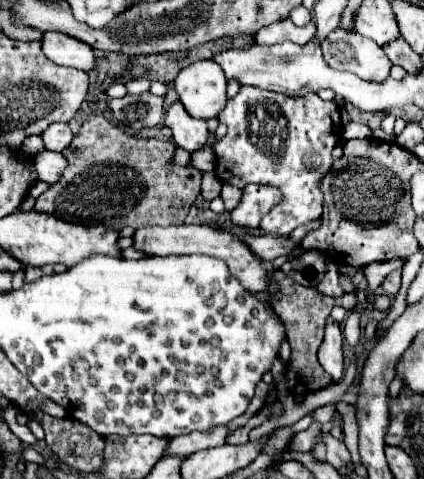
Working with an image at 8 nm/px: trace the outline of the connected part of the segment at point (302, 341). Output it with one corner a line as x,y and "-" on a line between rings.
275,272
273,274
279,286
279,292
273,294
271,306
273,310
285,320
287,324
287,340
291,344
291,362
287,366
287,388
293,396
305,396
305,394
313,394
325,386
331,384
331,376
323,370
323,366
317,360
317,350
323,342
323,334
325,334
325,324
327,318
333,310
333,306
343,306
345,310
353,310
357,306
357,296
353,292
341,296
341,298
331,298
331,296
323,296
321,292
317,292
311,286
301,286
297,282
293,282
289,276
285,276
283,272

